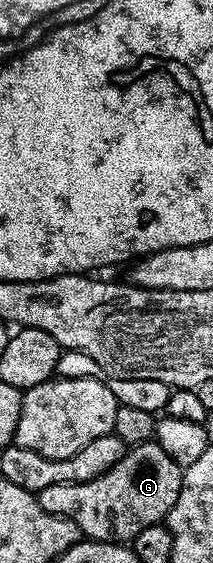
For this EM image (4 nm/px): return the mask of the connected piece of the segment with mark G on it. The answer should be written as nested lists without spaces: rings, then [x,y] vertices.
[[[153,439],[131,446],[128,454],[98,479],[85,485],[46,487],[39,493],[38,500],[46,511],[78,523],[87,540],[128,543],[138,535],[138,531],[167,518],[178,499],[183,478],[182,466]]]

